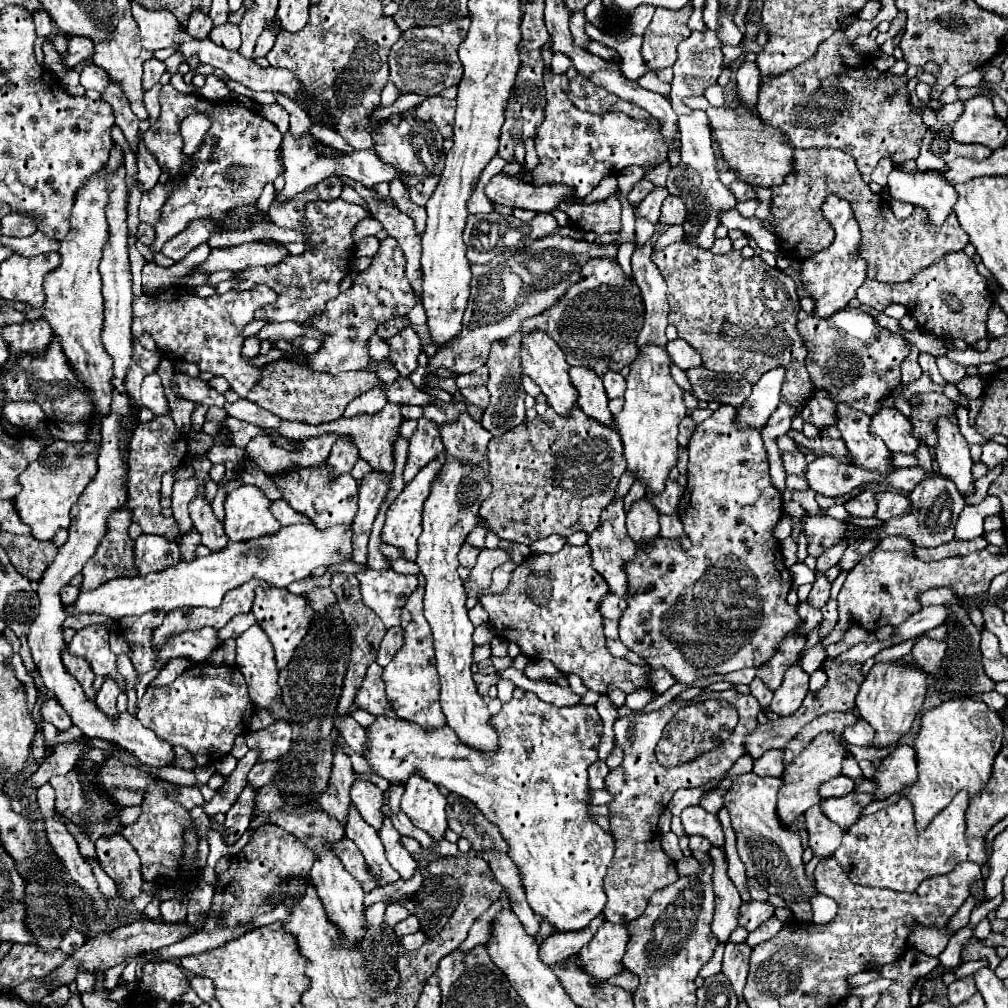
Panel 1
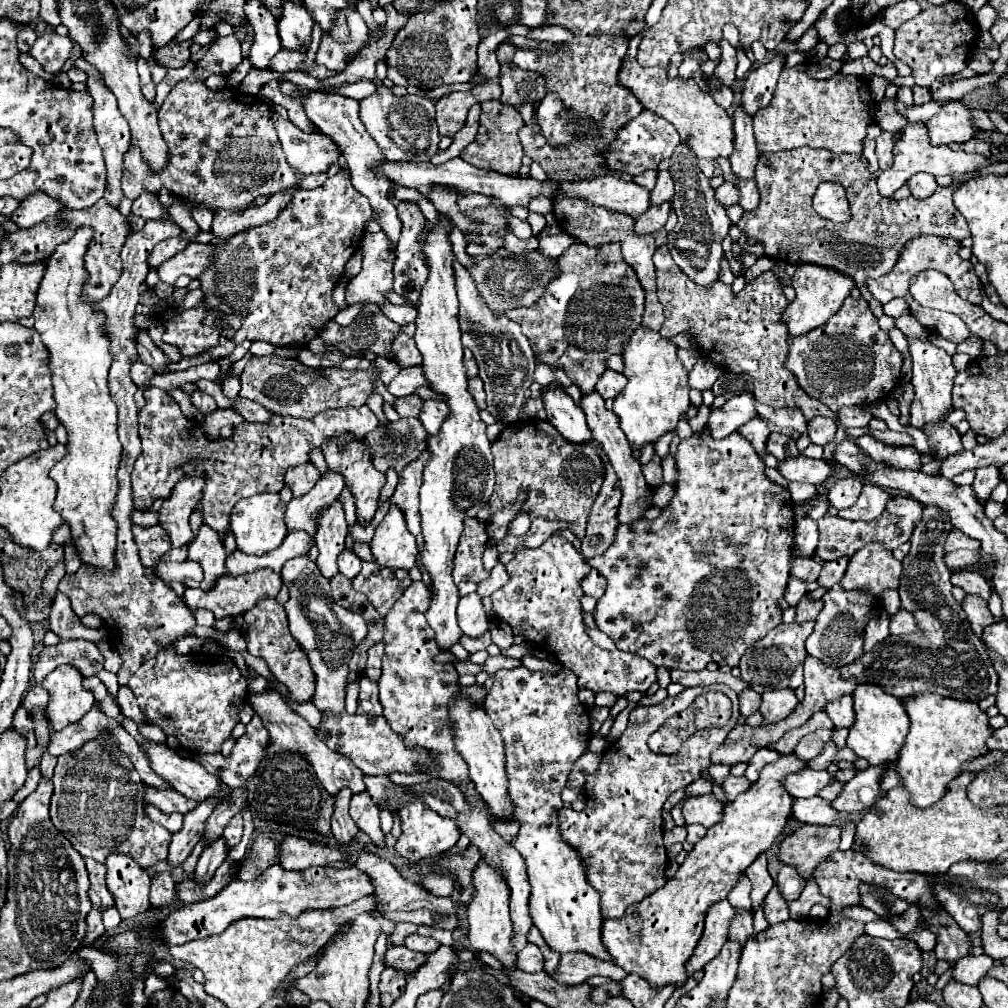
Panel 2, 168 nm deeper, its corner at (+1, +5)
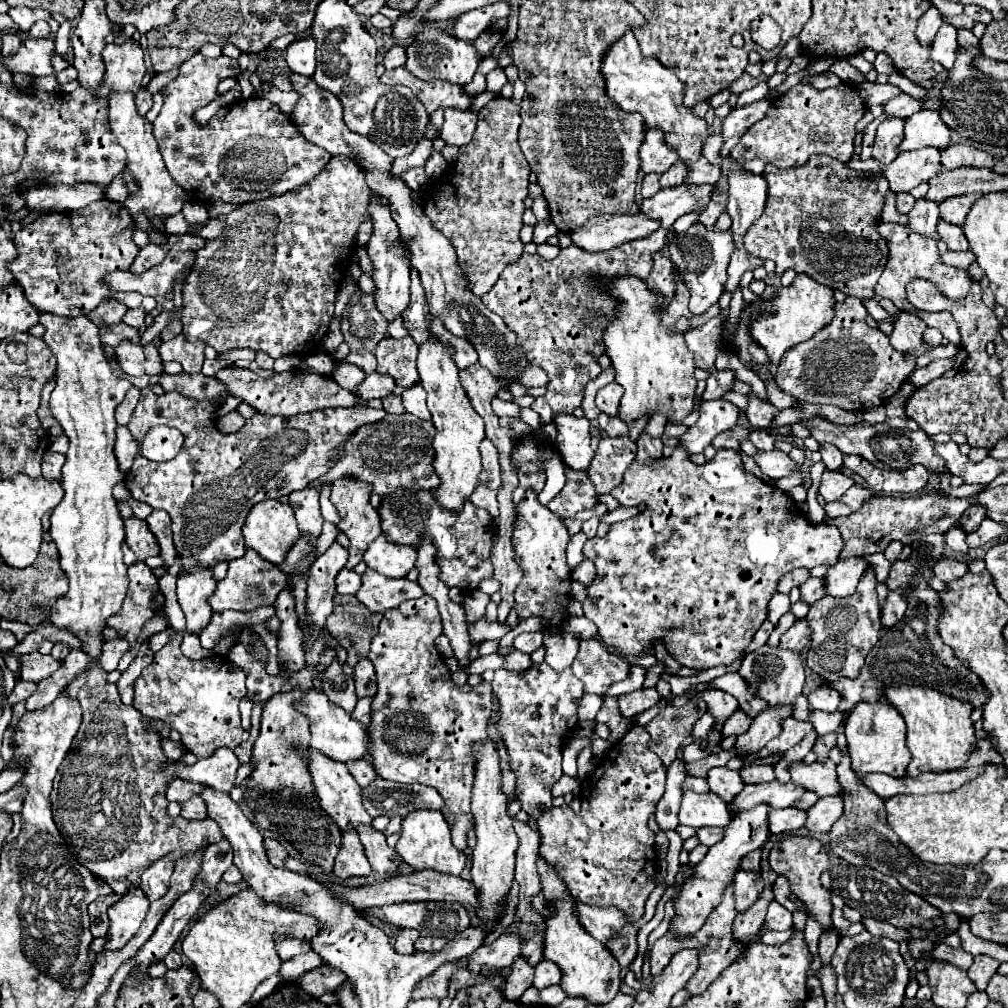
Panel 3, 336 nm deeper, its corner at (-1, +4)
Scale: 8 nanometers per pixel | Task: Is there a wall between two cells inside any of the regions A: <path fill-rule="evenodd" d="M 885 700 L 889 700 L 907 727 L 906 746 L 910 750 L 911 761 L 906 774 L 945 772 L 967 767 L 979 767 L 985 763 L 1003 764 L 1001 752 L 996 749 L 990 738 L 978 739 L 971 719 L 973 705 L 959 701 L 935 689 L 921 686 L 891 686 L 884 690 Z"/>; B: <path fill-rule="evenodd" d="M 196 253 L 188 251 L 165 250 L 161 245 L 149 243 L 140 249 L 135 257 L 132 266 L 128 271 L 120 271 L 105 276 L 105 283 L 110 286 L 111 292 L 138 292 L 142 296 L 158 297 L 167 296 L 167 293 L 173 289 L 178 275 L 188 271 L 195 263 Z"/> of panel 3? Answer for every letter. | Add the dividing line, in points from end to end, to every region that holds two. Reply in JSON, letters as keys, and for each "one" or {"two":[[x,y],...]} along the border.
{"A":{"two":[[979,739],[970,752],[964,764],[965,767]]},"B":{"two":[[167,250],[164,258],[158,264],[141,272],[129,270]]}}

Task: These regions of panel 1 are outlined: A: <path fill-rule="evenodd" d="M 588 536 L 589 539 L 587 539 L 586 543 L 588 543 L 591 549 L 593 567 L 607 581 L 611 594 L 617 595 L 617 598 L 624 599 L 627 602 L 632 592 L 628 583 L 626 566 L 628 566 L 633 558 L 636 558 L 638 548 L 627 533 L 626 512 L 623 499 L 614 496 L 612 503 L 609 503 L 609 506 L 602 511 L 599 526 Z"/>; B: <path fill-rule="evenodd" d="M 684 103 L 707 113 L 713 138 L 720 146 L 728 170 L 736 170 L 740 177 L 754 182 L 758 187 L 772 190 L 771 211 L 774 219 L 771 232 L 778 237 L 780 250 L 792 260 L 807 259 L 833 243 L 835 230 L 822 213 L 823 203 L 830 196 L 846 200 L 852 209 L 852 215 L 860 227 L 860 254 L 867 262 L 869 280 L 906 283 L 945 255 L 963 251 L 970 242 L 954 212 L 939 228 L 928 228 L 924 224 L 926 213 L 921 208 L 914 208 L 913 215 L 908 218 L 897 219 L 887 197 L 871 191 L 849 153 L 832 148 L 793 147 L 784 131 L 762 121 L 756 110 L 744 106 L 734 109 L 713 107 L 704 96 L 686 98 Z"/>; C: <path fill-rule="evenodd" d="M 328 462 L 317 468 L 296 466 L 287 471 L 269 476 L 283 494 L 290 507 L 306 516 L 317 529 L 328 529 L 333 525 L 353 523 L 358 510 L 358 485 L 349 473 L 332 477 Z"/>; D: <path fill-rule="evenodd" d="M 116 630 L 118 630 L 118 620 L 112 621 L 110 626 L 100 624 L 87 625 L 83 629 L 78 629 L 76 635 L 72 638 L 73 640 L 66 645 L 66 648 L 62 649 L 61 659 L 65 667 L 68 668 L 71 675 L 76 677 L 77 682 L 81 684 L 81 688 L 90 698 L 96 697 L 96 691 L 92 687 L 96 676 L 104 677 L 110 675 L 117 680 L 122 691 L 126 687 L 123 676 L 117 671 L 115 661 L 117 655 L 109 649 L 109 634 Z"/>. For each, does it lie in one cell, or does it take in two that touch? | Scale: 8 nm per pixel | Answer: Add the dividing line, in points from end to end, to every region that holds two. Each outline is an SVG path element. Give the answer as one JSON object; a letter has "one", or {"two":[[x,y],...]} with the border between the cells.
{"A":"one","B":{"two":[[796,148],[794,172],[772,189]]},"C":"one","D":{"two":[[66,647],[73,654],[82,656],[96,675]]}}

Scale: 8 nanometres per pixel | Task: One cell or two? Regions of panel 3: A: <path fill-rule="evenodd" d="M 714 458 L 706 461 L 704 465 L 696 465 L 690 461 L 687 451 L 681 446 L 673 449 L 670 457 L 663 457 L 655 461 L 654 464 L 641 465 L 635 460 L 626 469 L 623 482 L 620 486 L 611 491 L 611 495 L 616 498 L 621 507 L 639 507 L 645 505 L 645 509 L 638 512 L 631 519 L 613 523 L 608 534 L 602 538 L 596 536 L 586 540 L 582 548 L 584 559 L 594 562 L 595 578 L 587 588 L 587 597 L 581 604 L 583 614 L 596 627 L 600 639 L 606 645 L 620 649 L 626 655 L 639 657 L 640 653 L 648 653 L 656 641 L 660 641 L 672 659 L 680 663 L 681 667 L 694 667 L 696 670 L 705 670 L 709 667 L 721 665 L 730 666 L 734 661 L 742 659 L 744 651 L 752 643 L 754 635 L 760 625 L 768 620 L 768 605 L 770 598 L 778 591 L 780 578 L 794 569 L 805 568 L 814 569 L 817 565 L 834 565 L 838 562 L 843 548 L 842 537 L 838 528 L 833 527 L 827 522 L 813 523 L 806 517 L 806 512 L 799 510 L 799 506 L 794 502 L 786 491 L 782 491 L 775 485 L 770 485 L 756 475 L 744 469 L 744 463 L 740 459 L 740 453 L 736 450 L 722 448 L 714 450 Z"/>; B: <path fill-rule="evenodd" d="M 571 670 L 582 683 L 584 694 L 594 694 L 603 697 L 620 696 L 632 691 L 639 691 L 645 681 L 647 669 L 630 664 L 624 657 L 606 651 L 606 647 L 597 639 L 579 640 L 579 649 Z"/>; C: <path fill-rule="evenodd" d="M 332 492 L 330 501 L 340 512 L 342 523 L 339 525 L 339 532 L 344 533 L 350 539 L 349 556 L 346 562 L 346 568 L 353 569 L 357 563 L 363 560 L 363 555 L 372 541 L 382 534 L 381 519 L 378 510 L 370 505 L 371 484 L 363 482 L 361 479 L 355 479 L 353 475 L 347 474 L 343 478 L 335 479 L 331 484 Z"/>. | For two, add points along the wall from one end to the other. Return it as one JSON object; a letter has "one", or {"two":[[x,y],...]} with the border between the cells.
{"A":"one","B":{"two":[[631,664],[627,677],[615,682],[605,692],[604,696]]},"C":"one"}

